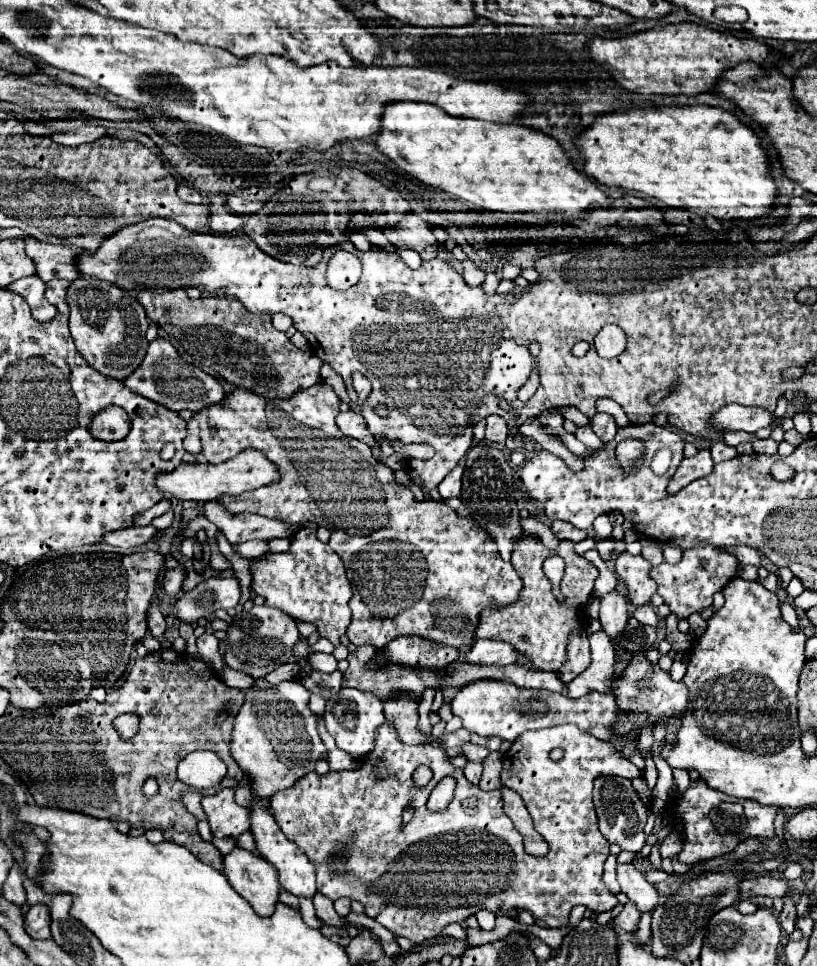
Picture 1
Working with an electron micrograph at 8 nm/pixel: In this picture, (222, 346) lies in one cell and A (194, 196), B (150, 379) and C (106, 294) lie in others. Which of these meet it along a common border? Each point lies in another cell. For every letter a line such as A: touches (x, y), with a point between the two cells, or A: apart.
A: apart
B: touches (185, 360)
C: touches (143, 307)

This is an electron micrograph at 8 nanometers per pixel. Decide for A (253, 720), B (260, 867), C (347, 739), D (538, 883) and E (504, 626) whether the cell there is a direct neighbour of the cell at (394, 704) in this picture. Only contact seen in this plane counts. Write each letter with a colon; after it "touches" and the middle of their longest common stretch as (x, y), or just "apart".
A: apart
B: apart
C: touches (383, 709)
D: touches (399, 735)
E: apart

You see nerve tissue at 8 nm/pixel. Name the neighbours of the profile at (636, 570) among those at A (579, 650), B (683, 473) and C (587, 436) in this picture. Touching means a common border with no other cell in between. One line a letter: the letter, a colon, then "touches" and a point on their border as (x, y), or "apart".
A: apart
B: apart
C: apart

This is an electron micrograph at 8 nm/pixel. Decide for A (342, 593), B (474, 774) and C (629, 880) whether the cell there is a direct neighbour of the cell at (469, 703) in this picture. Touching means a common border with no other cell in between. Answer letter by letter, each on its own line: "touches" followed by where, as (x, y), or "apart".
A: apart
B: apart
C: apart

